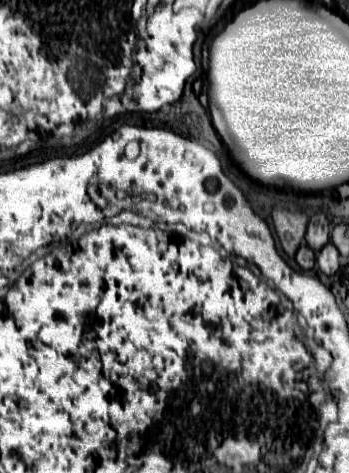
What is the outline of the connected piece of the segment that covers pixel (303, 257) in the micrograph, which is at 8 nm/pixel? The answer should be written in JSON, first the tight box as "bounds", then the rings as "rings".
{"bounds":[295,244,315,270],"rings":[[[301,244],[301,248],[297,250],[297,256],[295,256],[297,264],[303,268],[303,270],[311,270],[315,266],[315,254],[313,250],[307,246],[307,244]]]}

